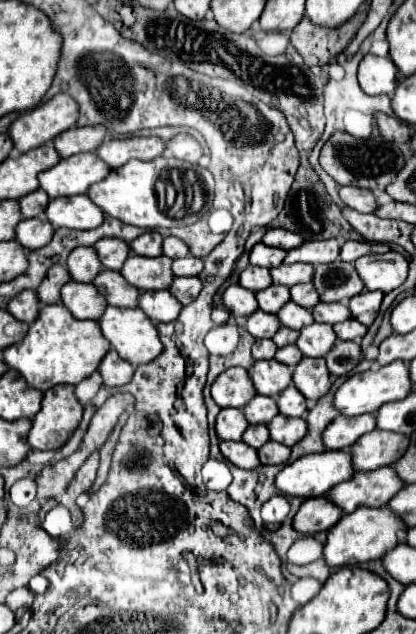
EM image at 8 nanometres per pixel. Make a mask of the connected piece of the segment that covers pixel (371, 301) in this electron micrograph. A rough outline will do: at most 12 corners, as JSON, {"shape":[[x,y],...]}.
{"shape":[[363,290],[349,300],[351,316],[371,326],[383,292]]}

